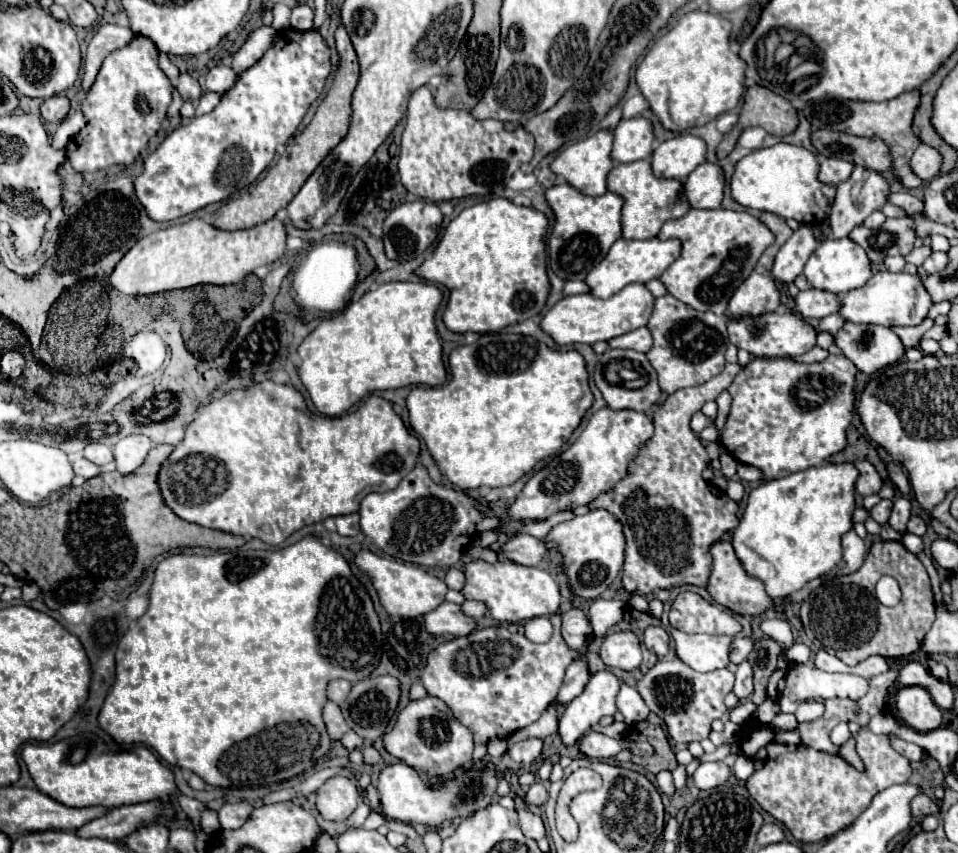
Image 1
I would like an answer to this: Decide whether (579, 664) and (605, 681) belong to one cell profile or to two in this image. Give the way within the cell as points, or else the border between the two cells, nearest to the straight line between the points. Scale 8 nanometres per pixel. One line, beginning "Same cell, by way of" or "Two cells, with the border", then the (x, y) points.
Two cells, with the border (567, 706), (578, 695), (582, 694), (582, 691), (584, 690), (586, 683), (588, 683), (591, 674)

